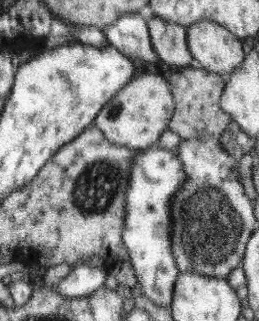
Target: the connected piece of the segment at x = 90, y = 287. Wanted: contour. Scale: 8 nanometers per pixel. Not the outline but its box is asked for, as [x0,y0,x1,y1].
[49,265,110,299]

